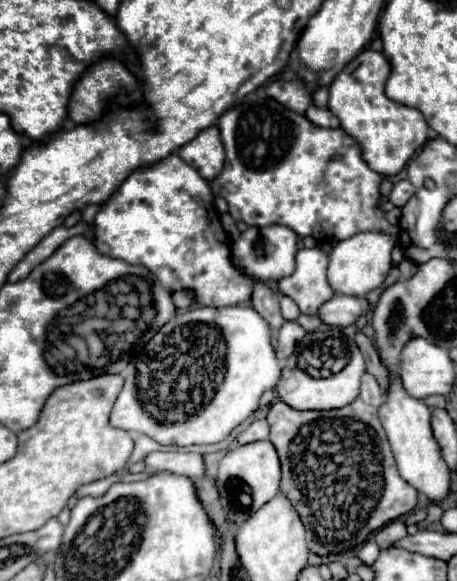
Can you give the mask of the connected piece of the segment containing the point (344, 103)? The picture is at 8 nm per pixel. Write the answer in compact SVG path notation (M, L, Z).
M364 50L334 78L328 100L328 108L340 120L342 130L346 130L358 146L362 146L362 158L366 158L366 164L382 176L398 174L412 154L428 140L428 124L420 110L386 98L384 84L388 74L390 64L384 54Z

